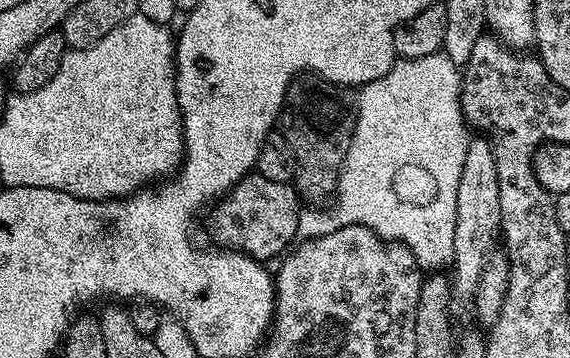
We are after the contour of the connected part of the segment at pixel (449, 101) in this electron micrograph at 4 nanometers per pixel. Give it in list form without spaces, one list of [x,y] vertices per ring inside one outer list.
[[[443,52],[424,57],[408,57],[399,59],[392,64],[381,79],[370,81],[362,86],[357,93],[357,112],[355,114],[355,130],[351,146],[347,152],[347,158],[343,160],[343,168],[339,171],[339,183],[337,186],[337,196],[334,198],[332,213],[326,213],[323,207],[307,207],[302,210],[297,219],[296,238],[310,239],[329,235],[333,230],[341,228],[342,225],[364,225],[369,227],[378,237],[384,241],[393,241],[404,245],[408,251],[414,255],[420,270],[439,271],[444,267],[450,266],[455,260],[453,253],[453,233],[455,231],[455,220],[457,219],[457,185],[461,183],[461,169],[465,167],[465,151],[469,140],[469,126],[463,120],[461,111],[461,99],[459,98],[459,86],[461,84],[460,66],[454,65]]]

